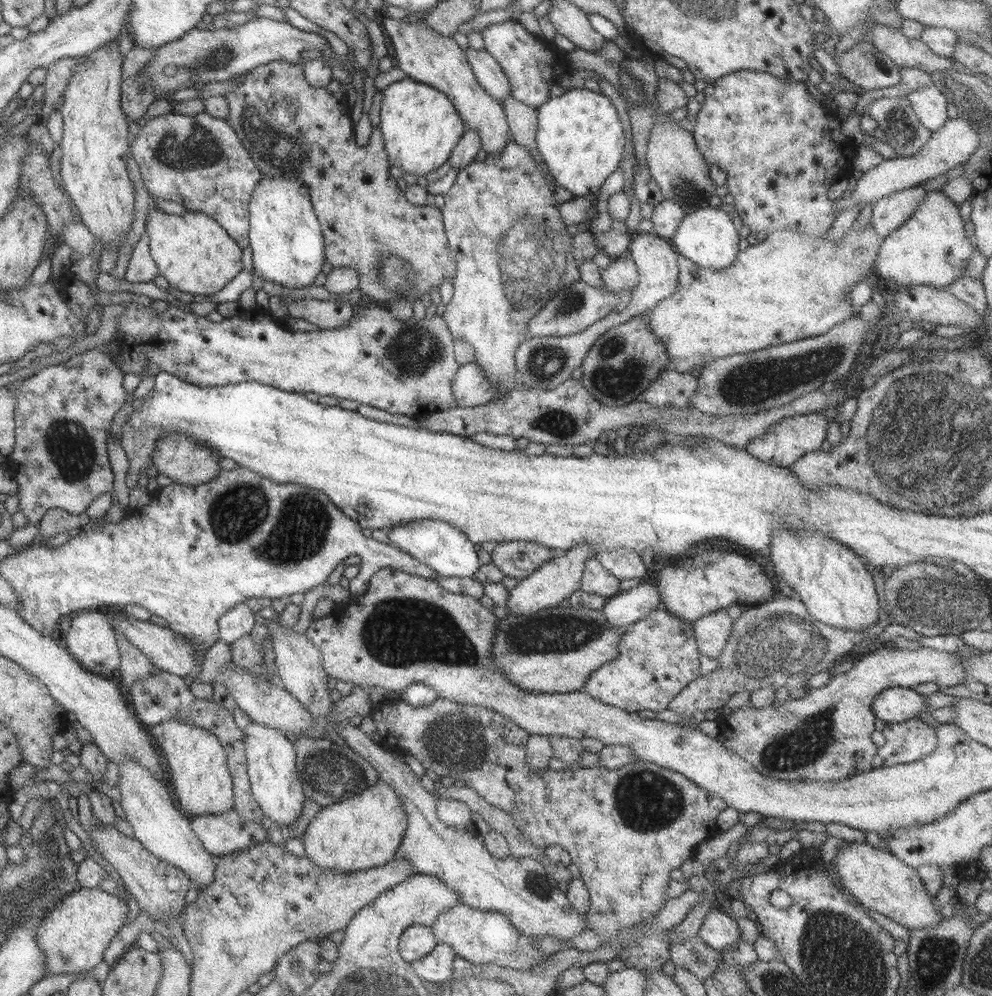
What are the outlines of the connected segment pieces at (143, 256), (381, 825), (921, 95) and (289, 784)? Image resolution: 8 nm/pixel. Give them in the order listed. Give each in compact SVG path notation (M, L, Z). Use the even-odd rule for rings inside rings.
M145 232L134 248L124 279L128 282L153 282L158 275L159 268L149 248L149 234Z
M376 781L360 794L332 803L318 812L305 828L301 840L306 854L315 865L341 873L366 870L395 860L404 838L408 817L401 798L384 781Z
M931 84L907 95L910 105L926 129L934 132L942 129L949 120L947 114L948 98Z
M253 721L244 730L243 735L251 791L254 800L264 813L265 821L280 826L295 826L308 798L297 773L293 743L280 731Z

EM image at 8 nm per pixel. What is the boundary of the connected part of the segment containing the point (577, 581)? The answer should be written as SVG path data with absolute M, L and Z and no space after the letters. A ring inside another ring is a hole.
M576 544L570 550L566 550L554 560L545 562L538 567L532 575L520 580L518 586L510 590L506 610L508 614L535 613L546 607L555 607L571 598L572 594L581 589L581 581L584 574L585 562L588 558L596 556L595 548L589 544Z

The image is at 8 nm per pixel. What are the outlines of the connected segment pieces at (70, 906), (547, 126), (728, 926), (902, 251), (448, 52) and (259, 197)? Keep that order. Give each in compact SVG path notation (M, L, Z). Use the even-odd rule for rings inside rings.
M100 887L80 888L66 895L52 910L49 910L36 926L36 937L39 937L40 949L46 955L46 976L66 973L91 973L96 965L104 959L104 952L109 948L112 939L125 925L128 914L128 903Z
M569 88L559 97L548 99L546 104L537 108L538 130L536 133L538 152L558 186L563 186L574 196L588 197L594 203L595 194L599 192L608 176L619 168L624 152L624 126L618 110L604 93L598 94L583 88Z
M717 907L706 914L697 936L710 948L722 951L726 946L732 946L736 940L742 939L742 932L730 915Z
M942 190L930 191L923 201L917 204L915 211L906 219L906 222L882 240L875 262L875 277L884 286L900 288L910 285L928 285L937 289L946 289L956 279L962 278L975 254L974 247L966 238L964 231L966 224L962 221L959 211L960 209Z
M380 15L379 23L389 46L396 53L400 70L407 77L433 86L447 94L466 127L478 130L481 134L481 148L490 155L498 154L511 136L506 113L502 109L501 102L491 97L478 82L464 50L457 44L454 36L438 34L430 30L421 20L408 22L406 19L395 20L390 16Z
M283 176L263 177L250 197L249 211L253 272L263 280L272 280L278 288L312 286L326 262L325 238L307 184Z

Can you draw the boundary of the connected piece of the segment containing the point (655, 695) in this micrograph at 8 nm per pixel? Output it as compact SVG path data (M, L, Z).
M664 609L650 610L625 630L619 644L619 655L595 670L587 679L582 690L592 698L612 706L638 713L643 710L662 712L669 702L690 682L701 676L700 656L693 623L679 619Z

